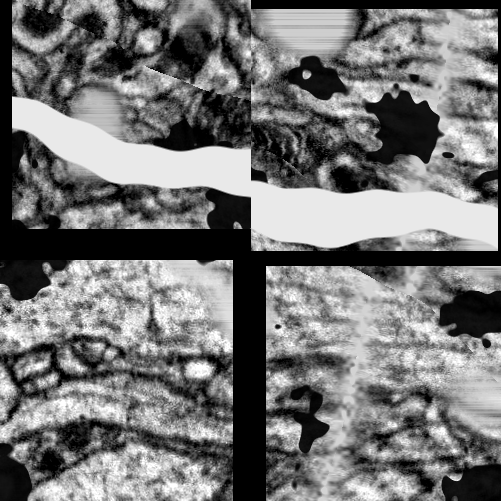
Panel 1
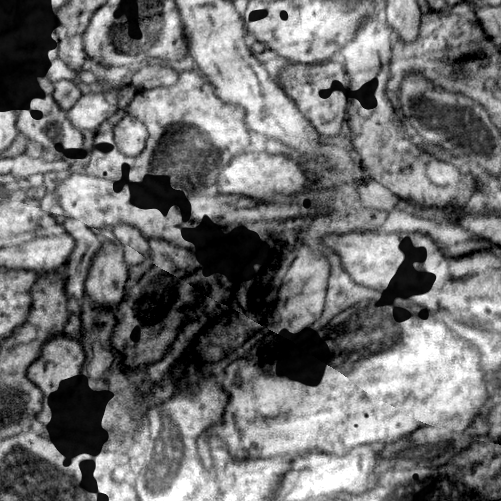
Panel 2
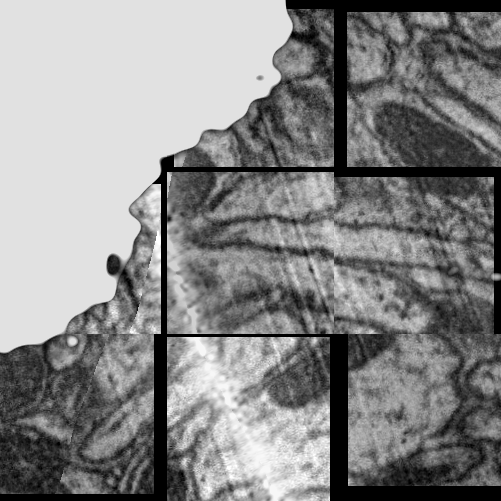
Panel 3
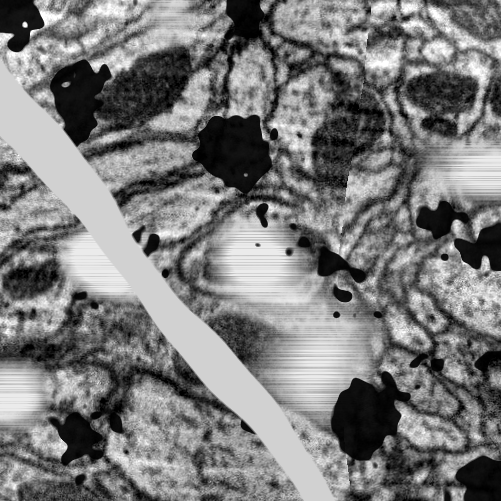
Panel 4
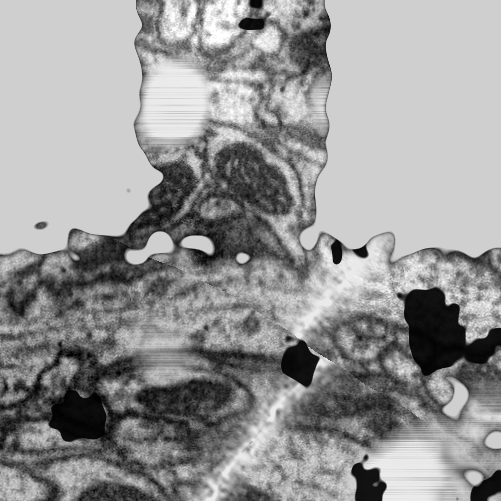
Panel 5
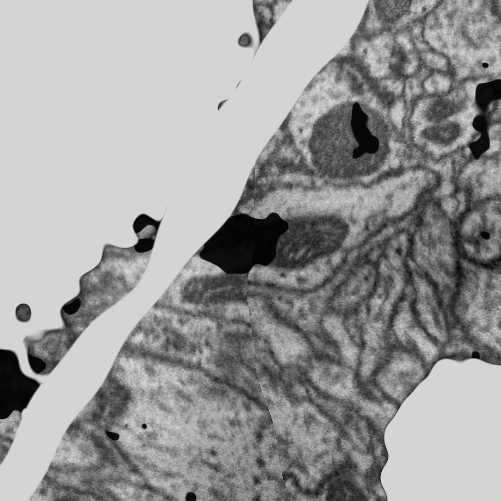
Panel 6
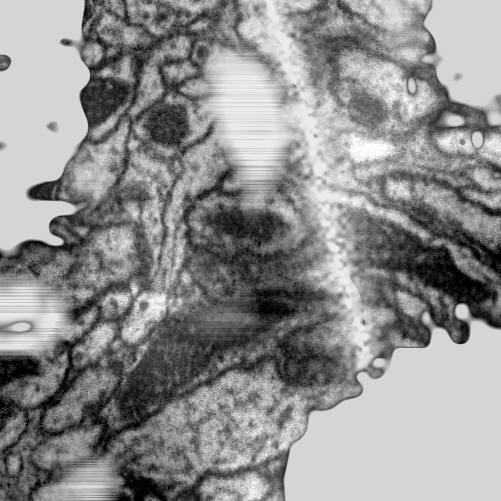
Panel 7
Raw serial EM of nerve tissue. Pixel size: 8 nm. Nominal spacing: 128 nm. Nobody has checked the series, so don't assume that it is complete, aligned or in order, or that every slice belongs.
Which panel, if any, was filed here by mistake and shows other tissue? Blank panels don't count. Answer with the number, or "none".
none

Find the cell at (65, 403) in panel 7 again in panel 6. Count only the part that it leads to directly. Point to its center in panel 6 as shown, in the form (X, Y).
(403, 379)

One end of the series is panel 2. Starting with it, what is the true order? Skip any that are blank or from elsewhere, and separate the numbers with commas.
2, 3, 6, 4, 7, 5, 1

